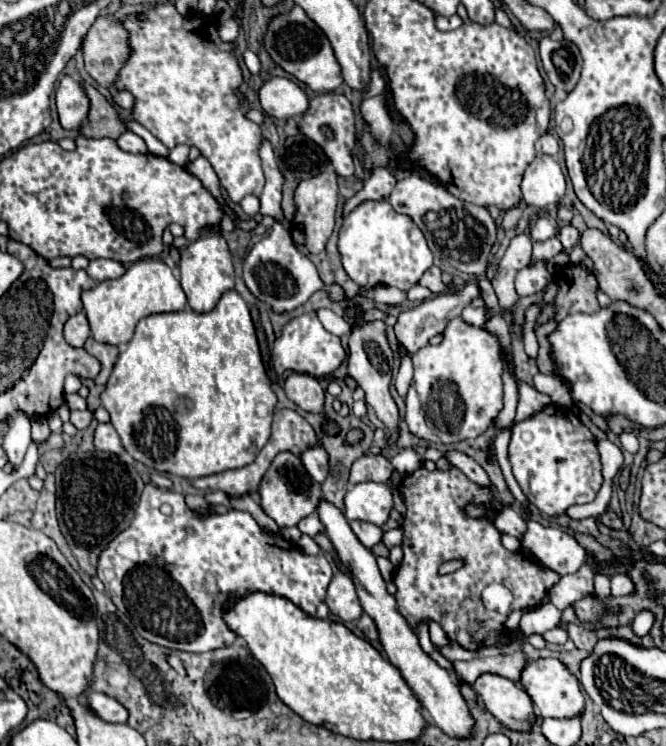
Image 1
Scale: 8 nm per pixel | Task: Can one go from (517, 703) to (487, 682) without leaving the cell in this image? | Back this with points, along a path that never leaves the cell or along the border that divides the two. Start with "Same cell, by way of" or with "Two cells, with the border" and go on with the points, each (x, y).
Same cell, by way of (499, 694)

